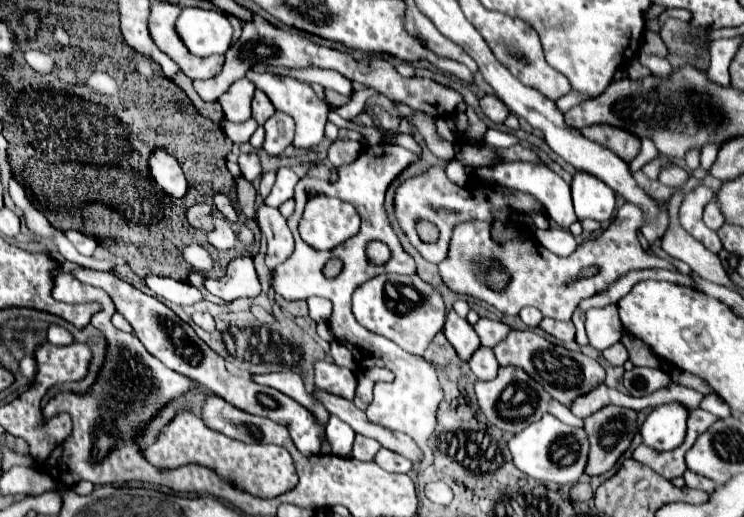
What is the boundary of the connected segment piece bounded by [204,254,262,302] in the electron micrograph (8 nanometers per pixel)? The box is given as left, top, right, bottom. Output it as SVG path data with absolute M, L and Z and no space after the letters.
M242 254L228 264L228 272L224 278L214 280L205 278L204 285L214 296L220 296L226 302L238 298L254 298L262 292L260 280L254 268L254 260L248 254Z

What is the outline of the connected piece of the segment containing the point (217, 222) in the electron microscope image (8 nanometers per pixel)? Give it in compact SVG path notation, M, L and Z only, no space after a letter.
M213 206L212 222L214 222L214 230L212 232L208 232L208 242L212 244L212 248L214 250L218 250L218 252L224 252L224 250L230 250L234 244L236 244L236 240L238 240L238 236L236 236L236 232L234 232L234 228L232 228L232 224L226 220L226 218L222 218L223 215Z

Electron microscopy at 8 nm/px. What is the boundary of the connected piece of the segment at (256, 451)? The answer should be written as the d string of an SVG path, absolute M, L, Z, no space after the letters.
M184 410L168 426L164 426L164 430L154 440L154 446L144 448L142 454L152 466L160 470L174 470L186 464L206 466L214 470L224 482L258 498L280 496L282 492L294 488L298 482L294 462L284 448L270 444L244 444L240 440L228 438L212 428L206 428L202 418L190 410Z

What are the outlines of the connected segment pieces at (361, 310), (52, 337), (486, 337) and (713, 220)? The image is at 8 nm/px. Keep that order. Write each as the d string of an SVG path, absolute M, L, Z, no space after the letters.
M380 274L368 280L354 292L352 312L362 326L394 340L414 354L424 354L428 344L442 330L446 318L442 294L432 284L424 282L418 274Z
M52 324L48 328L48 334L46 338L52 342L52 344L58 344L58 346L68 346L68 344L74 344L74 336L70 330L58 326L58 324Z
M480 318L474 324L474 330L478 332L482 346L492 346L494 348L500 340L506 338L508 324L500 322L500 320L492 320L492 318Z
M711 200L704 208L703 220L706 226L712 230L718 230L724 224L724 214L718 208L718 204Z

